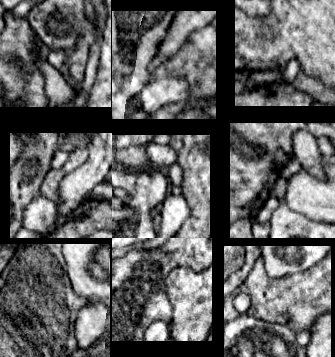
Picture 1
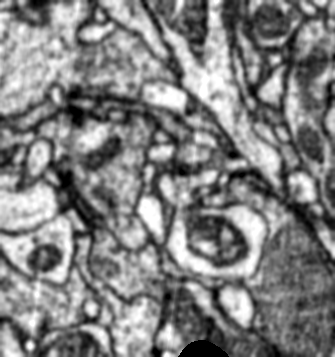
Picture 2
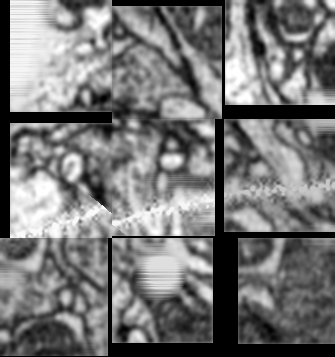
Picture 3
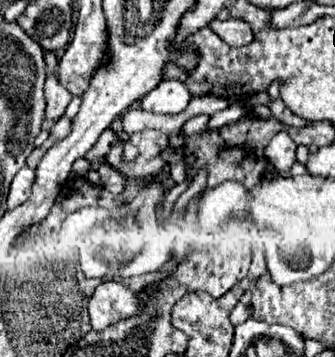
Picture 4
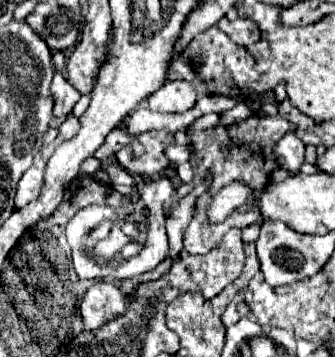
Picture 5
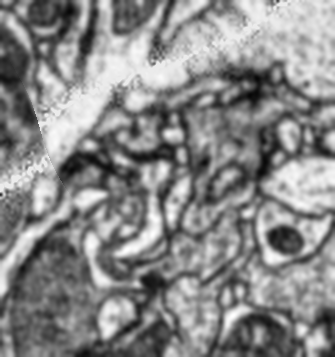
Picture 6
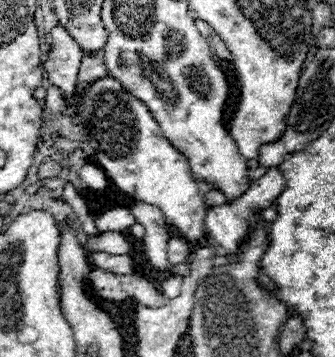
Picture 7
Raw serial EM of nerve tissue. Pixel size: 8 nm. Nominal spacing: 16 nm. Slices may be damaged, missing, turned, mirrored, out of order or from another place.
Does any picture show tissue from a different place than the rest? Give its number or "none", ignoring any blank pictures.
7

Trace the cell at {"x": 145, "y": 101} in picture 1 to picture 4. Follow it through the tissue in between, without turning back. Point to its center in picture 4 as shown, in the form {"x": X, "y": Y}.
{"x": 171, "y": 98}

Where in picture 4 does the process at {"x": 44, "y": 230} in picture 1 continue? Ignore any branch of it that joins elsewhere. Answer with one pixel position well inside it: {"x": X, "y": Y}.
{"x": 22, "y": 188}

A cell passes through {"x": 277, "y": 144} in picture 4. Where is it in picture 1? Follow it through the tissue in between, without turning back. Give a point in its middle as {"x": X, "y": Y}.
{"x": 311, "y": 158}

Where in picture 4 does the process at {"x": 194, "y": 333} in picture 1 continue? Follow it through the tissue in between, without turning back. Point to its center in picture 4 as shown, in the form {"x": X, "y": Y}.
{"x": 205, "y": 320}

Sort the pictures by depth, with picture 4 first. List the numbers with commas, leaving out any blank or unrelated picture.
4, 5, 6, 3, 2, 1

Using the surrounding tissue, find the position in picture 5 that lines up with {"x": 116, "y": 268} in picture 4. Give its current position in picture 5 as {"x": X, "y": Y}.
{"x": 109, "y": 270}

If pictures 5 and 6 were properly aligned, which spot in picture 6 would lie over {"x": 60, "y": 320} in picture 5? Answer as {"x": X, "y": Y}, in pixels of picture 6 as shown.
{"x": 75, "y": 332}

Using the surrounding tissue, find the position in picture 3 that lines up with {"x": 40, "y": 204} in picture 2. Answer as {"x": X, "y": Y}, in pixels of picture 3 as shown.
{"x": 42, "y": 196}

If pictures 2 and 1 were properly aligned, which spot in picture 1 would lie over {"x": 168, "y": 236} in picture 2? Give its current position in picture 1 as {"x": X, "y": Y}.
{"x": 155, "y": 237}

